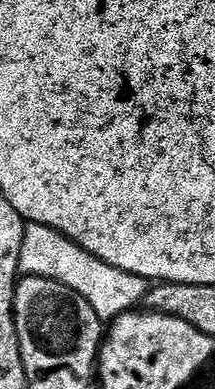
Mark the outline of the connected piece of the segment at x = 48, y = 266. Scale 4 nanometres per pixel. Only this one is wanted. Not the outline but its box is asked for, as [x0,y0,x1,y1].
[19,222,149,320]

